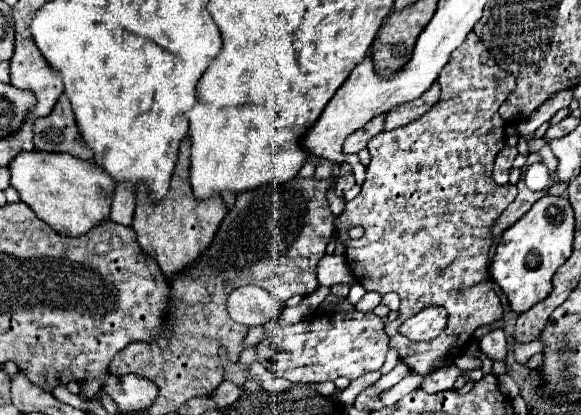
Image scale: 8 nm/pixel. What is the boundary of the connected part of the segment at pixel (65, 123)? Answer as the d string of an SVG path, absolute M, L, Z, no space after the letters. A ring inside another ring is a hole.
M61 94L61 98L57 100L57 104L49 116L39 118L35 122L33 140L35 140L37 150L67 152L81 160L93 160L93 152L89 148L85 148L87 144L77 130L75 114L73 114L69 98L65 94Z

